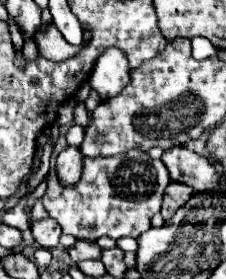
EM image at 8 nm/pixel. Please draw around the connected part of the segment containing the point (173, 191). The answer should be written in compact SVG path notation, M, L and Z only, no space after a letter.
M172 182L168 188L166 188L166 194L164 194L164 204L162 204L162 216L168 220L174 216L174 212L190 200L192 196L192 188L188 188L186 184L180 184L180 182Z

